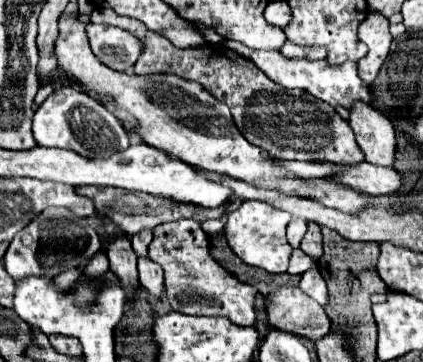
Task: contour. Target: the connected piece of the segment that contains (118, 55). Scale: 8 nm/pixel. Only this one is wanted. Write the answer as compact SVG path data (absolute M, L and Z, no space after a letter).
M89 24L87 36L95 56L113 70L129 70L143 52L143 42L131 32L105 24Z

